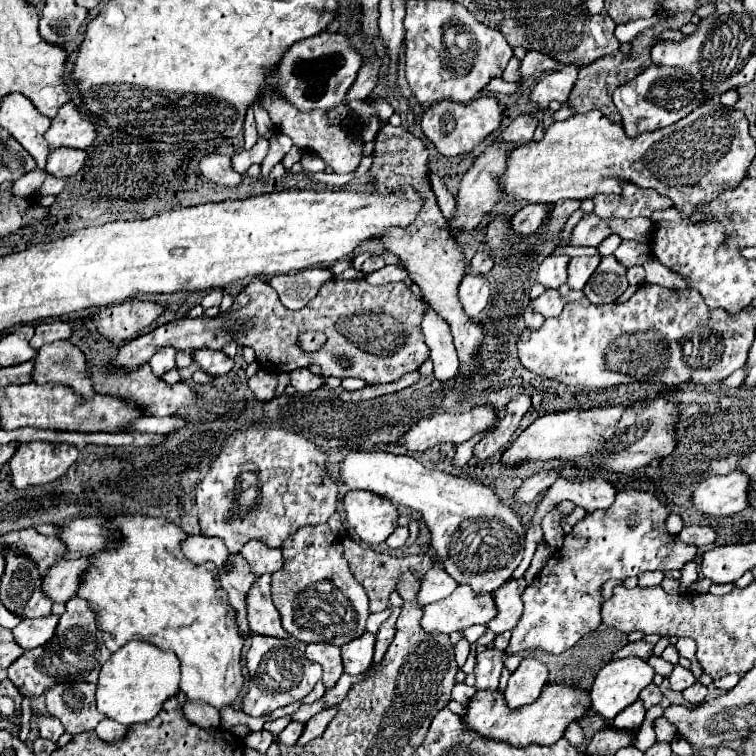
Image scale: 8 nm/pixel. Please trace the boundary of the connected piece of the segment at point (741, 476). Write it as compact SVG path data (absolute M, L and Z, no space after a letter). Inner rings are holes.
M735 470L703 480L693 492L693 504L705 516L731 516L749 506L749 474Z

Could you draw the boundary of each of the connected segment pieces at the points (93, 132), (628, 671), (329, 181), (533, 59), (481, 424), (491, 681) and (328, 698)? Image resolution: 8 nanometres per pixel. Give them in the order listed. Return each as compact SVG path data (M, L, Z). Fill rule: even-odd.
M69 102L59 110L59 116L51 120L51 128L47 130L45 138L51 148L89 148L97 138L97 126L89 120L87 114Z
M643 658L611 660L607 666L601 668L601 672L597 674L591 686L591 710L607 720L613 720L621 710L625 710L639 698L639 692L653 682L653 676L655 676L655 670Z
M304 171L310 179L317 181L319 183L324 183L333 187L342 187L348 184L352 179L355 178L354 173L347 174L337 174L337 173L325 173L325 172L317 172L312 173L308 171Z
M527 52L527 56L521 60L521 74L523 74L521 82L527 80L529 76L549 72L549 70L557 70L557 68L559 68L559 64L553 58L545 56L541 52Z
M475 406L463 414L433 414L411 426L397 444L409 452L425 452L435 444L461 444L493 424L493 406Z
M483 650L477 654L477 666L475 666L475 678L477 678L477 688L497 688L501 670L503 670L503 656L505 652L501 650Z
M343 674L343 676L339 678L337 686L331 688L331 690L327 690L327 692L323 694L323 710L325 710L325 708L331 708L331 706L337 706L337 704L347 696L349 686L353 686L355 682L359 682L359 680L363 680L363 678L365 678L365 674L363 674L363 676L355 676L355 678Z

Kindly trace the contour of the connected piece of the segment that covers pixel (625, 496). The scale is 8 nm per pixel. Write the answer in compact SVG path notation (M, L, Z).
M621 490L617 492L615 502L607 510L595 510L587 512L583 520L579 520L573 530L565 536L563 546L551 556L547 566L539 572L537 580L523 592L523 602L525 610L519 620L519 624L513 630L513 636L507 646L507 654L517 654L521 650L535 650L541 648L545 652L561 654L567 648L571 648L575 642L579 642L585 634L597 630L601 624L601 606L603 606L603 596L601 596L601 586L611 580L611 578L631 578L637 576L639 572L647 570L681 570L687 562L693 562L699 548L693 544L681 542L677 536L671 536L665 528L669 512L667 508L659 502L657 496L649 492L639 492L639 490Z

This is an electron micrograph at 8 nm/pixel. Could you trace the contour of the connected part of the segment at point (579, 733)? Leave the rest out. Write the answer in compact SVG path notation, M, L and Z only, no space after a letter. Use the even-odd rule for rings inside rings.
M573 722L567 730L565 730L565 738L573 744L573 746L583 746L585 744L585 732L583 732L583 728L577 724L577 722Z

